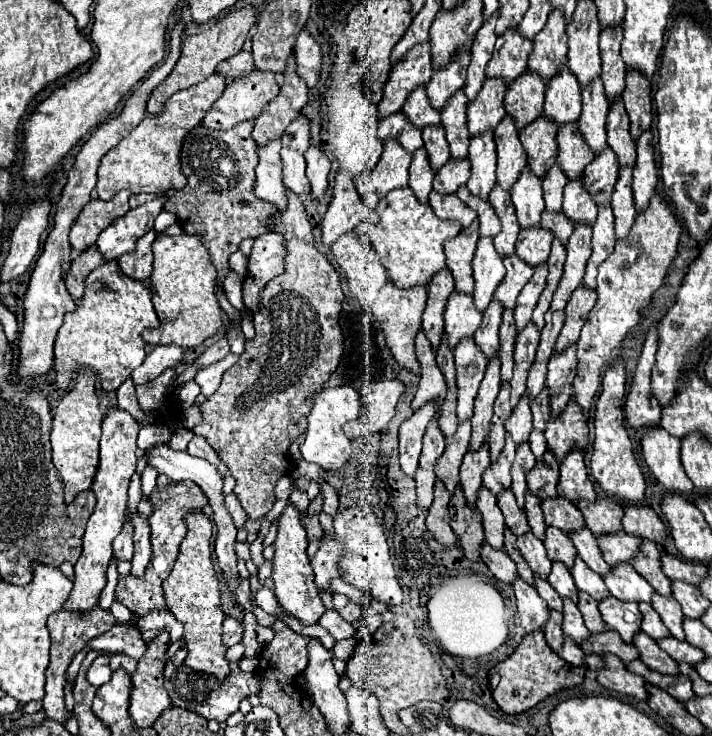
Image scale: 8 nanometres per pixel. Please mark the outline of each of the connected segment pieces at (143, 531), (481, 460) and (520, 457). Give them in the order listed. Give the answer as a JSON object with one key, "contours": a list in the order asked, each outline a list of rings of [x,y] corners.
{"contours":[[[[140,515],[132,517],[132,525],[134,525],[132,575],[140,577],[140,575],[144,575],[144,567],[148,567],[148,563],[150,563],[150,553],[152,553],[152,549],[150,549],[150,527]]],[[[486,443],[478,451],[468,451],[462,459],[460,467],[460,487],[464,491],[466,503],[474,505],[478,499],[478,491],[482,487],[482,473],[490,467],[490,457],[488,457],[488,447]]],[[[520,445],[516,449],[516,459],[512,465],[512,493],[516,495],[520,509],[524,509],[524,503],[526,503],[526,473],[532,471],[534,465],[536,465],[536,459],[530,451],[530,445]]]]}

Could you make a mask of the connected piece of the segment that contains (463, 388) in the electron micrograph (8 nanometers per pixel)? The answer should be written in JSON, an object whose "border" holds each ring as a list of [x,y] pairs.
{"border":[[[472,337],[462,339],[454,349],[454,367],[456,367],[456,385],[458,385],[458,423],[464,423],[472,417],[474,399],[478,387],[484,379],[486,371],[486,357],[474,345]]]}

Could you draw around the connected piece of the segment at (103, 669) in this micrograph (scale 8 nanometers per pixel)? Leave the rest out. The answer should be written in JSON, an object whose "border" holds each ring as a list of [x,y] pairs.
{"border":[[[98,655],[98,657],[94,659],[94,663],[92,663],[92,667],[88,669],[86,677],[88,677],[88,681],[90,681],[94,687],[100,687],[104,681],[108,681],[108,679],[112,677],[112,669],[110,669],[108,661],[110,661],[108,655]]]}

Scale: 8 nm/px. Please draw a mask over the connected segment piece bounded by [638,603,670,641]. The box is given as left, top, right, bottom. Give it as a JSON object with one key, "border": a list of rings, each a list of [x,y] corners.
{"border":[[[640,603],[638,607],[642,611],[642,631],[646,635],[650,635],[656,641],[660,641],[660,639],[664,639],[664,637],[670,635],[670,631],[664,627],[662,619],[658,617],[658,613],[648,603]]]}

